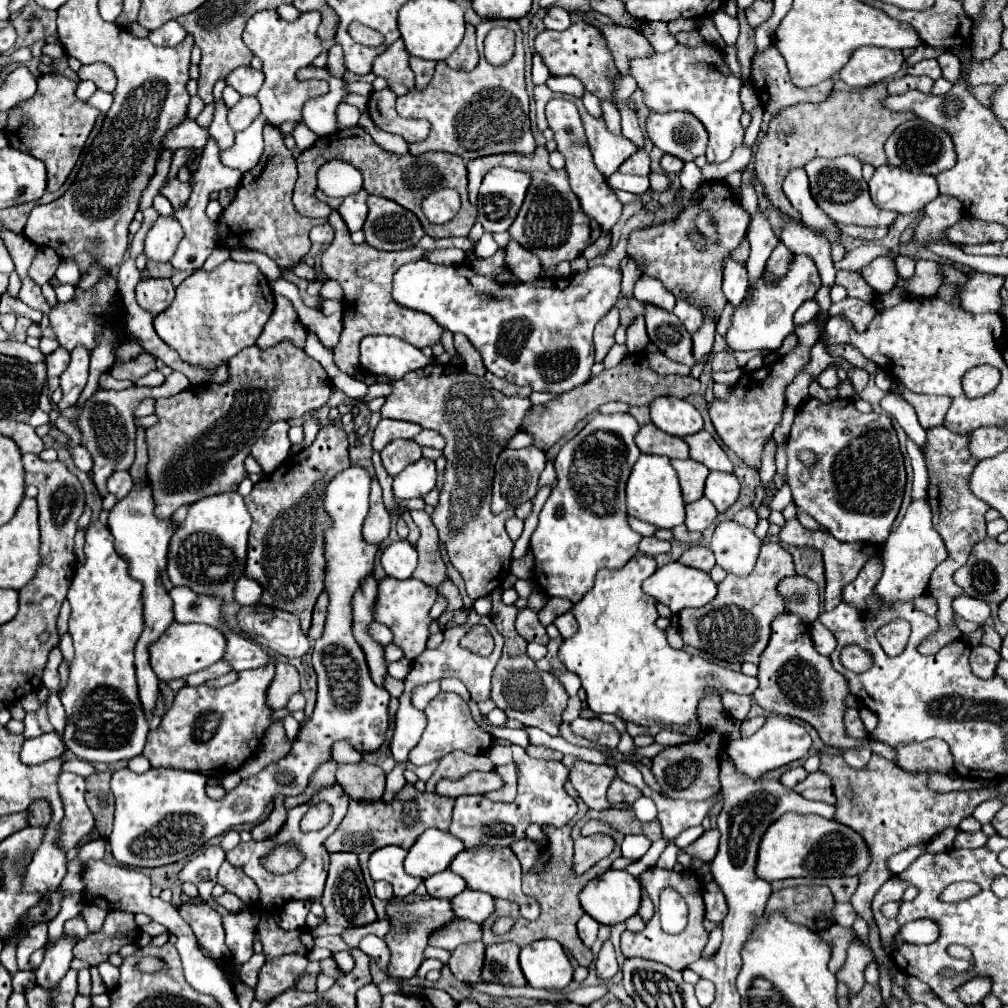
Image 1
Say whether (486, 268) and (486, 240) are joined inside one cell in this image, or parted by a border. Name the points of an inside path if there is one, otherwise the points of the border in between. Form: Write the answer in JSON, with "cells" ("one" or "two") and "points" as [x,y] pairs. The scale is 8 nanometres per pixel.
{"cells":"two","points":[[474,257],[483,259],[490,258],[490,256],[493,256],[499,249]]}

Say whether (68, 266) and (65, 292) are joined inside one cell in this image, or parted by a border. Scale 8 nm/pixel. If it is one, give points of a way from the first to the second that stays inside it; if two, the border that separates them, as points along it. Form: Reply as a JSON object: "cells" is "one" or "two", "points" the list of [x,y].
{"cells":"two","points":[[54,277],[60,284],[72,283],[76,287]]}

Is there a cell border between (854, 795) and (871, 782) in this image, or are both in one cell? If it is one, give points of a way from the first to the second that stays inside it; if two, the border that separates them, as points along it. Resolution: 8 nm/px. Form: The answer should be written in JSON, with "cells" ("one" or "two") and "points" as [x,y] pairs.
{"cells":"one","points":[[862,786]]}

